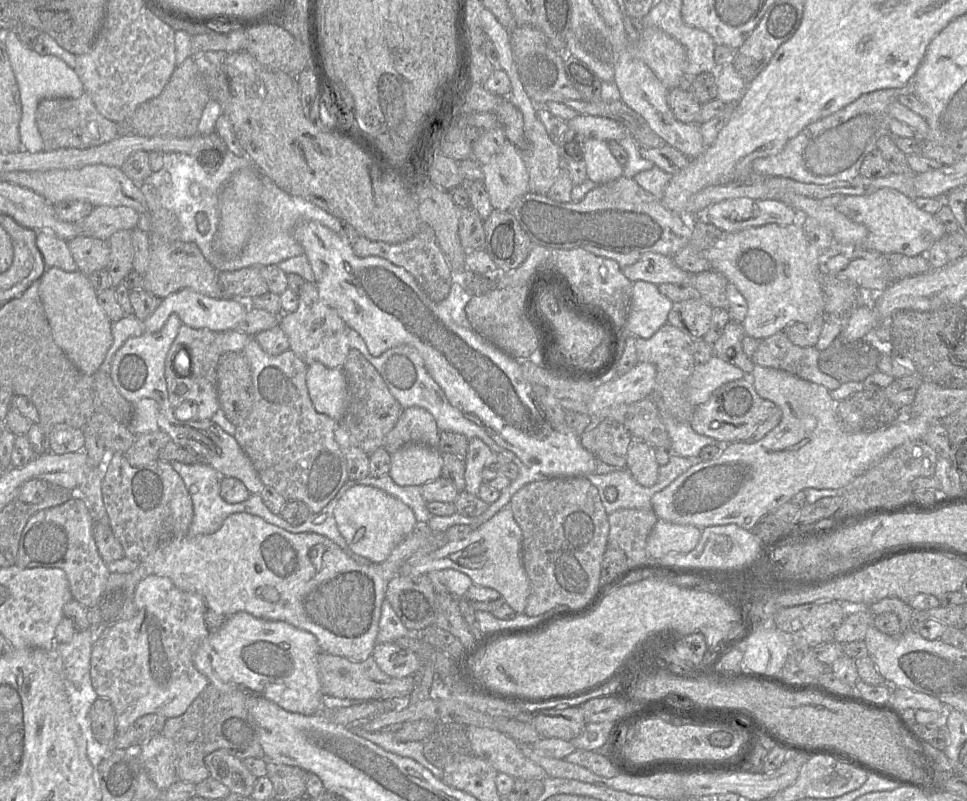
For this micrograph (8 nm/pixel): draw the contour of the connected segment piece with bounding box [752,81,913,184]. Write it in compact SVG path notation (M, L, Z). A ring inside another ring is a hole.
M912 81L900 88L881 89L861 95L839 111L809 124L790 139L779 153L755 159L752 162L752 173L813 184L854 179L860 175L862 162L876 147L878 139L889 134L892 120L889 106L903 94L913 94Z

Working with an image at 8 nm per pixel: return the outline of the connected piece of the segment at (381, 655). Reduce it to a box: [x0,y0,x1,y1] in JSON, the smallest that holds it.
[372,643,421,678]

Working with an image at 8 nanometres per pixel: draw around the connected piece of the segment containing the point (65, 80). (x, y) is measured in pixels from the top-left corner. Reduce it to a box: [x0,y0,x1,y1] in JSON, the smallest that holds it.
[2,30,84,153]

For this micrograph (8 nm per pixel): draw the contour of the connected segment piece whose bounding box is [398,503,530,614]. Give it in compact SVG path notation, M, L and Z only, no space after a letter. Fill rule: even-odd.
M509 503L466 538L445 541L416 564L404 563L398 573L419 576L445 569L454 569L467 575L474 585L496 590L517 614L524 614L530 595L530 583L522 563L522 531Z

